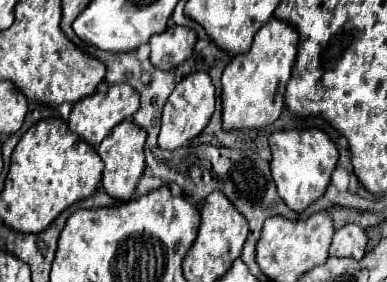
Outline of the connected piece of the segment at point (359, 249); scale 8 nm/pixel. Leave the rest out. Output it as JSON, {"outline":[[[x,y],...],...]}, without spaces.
{"outline":[[[344,225],[334,233],[330,255],[332,257],[352,257],[352,259],[362,259],[366,255],[366,245],[368,237],[362,227],[356,225]]]}

